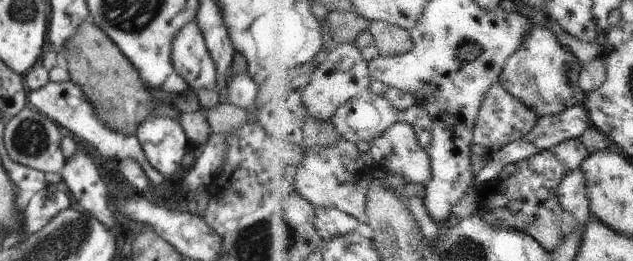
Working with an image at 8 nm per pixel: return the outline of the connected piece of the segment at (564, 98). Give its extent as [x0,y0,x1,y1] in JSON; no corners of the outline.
[501,26,587,115]

